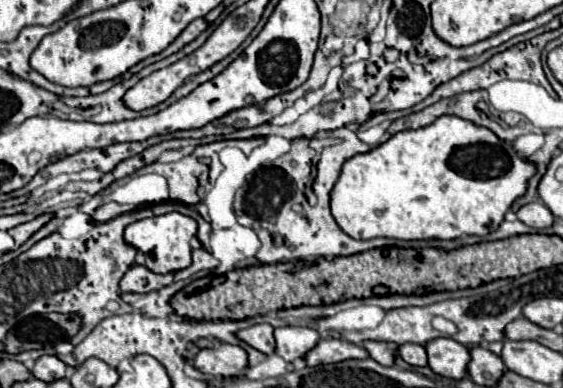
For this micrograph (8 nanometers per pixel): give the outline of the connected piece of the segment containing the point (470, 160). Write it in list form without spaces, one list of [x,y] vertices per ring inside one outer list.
[[[443,115],[439,117],[435,123],[421,127],[421,129],[407,129],[401,131],[397,135],[393,135],[389,141],[385,141],[383,145],[371,149],[369,153],[363,155],[355,155],[349,161],[345,161],[343,169],[341,169],[341,177],[333,187],[331,193],[331,213],[337,221],[337,225],[351,235],[353,239],[375,239],[375,237],[387,237],[387,239],[401,239],[401,241],[429,241],[429,239],[459,239],[461,235],[489,235],[493,231],[497,231],[497,227],[503,223],[505,213],[511,209],[511,205],[525,195],[529,179],[537,173],[537,165],[533,161],[527,161],[523,157],[517,155],[517,151],[513,149],[511,143],[501,141],[493,131],[485,129],[485,127],[477,127],[471,121],[453,117],[453,115]]]

